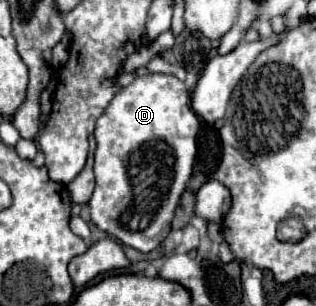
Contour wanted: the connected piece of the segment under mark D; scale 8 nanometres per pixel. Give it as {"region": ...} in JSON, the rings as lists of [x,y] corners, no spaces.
{"region":[[[150,73],[144,77],[136,77],[128,87],[124,87],[106,107],[104,115],[96,121],[96,189],[92,193],[92,199],[88,201],[92,223],[108,233],[112,239],[118,239],[124,245],[130,245],[142,253],[156,249],[170,233],[168,215],[172,221],[174,209],[178,207],[180,195],[190,179],[196,159],[198,129],[200,119],[190,107],[190,89],[174,75]]]}

